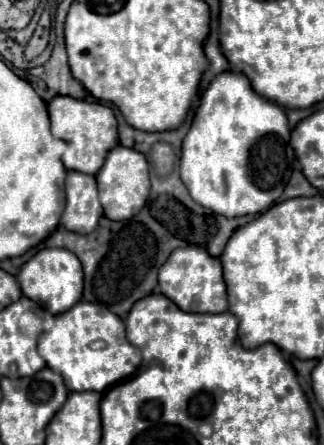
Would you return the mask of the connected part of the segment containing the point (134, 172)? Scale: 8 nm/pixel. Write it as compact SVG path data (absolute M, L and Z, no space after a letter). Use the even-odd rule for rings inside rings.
M116 145L106 153L102 169L96 173L98 189L100 189L100 203L104 207L104 215L112 221L126 221L134 217L146 203L150 193L150 179L148 179L148 161L146 157L130 147Z

